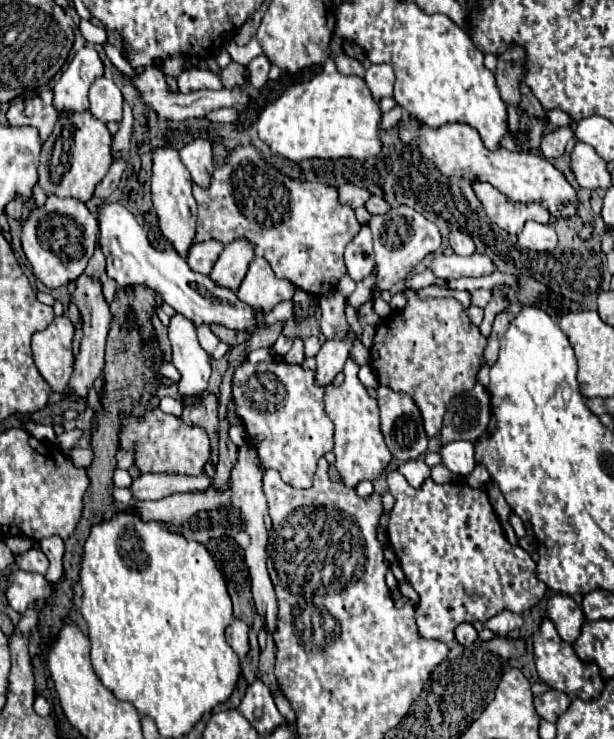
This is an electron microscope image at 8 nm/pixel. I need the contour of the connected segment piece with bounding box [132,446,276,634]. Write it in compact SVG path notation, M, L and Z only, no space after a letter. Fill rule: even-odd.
M242 446L238 450L238 462L232 468L228 490L218 492L216 486L208 488L206 492L194 494L172 494L162 500L148 500L148 502L132 502L134 508L140 512L142 520L160 520L166 522L172 530L184 534L186 538L194 538L206 544L210 538L220 536L234 536L240 530L248 530L252 536L252 544L246 548L246 566L250 572L252 584L252 598L256 604L256 612L264 620L264 628L268 634L276 632L276 594L266 570L266 542L268 532L264 528L264 514L268 512L266 496L262 492L262 464L252 446Z

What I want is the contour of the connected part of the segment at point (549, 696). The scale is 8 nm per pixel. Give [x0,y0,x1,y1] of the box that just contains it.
[534,689,570,722]

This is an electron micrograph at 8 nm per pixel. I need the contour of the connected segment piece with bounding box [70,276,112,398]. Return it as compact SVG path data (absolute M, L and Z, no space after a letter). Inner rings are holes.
M80 276L76 278L76 292L74 292L74 302L82 314L82 322L84 322L84 338L80 342L80 352L76 356L76 364L74 364L74 374L70 380L70 388L86 398L88 388L92 386L92 382L102 374L102 366L104 366L104 344L106 344L106 336L110 332L110 324L112 324L112 312L110 306L104 302L102 298L102 288L98 280L92 280L88 276Z

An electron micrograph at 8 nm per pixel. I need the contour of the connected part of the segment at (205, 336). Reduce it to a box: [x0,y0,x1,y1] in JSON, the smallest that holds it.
[198,324,220,354]

